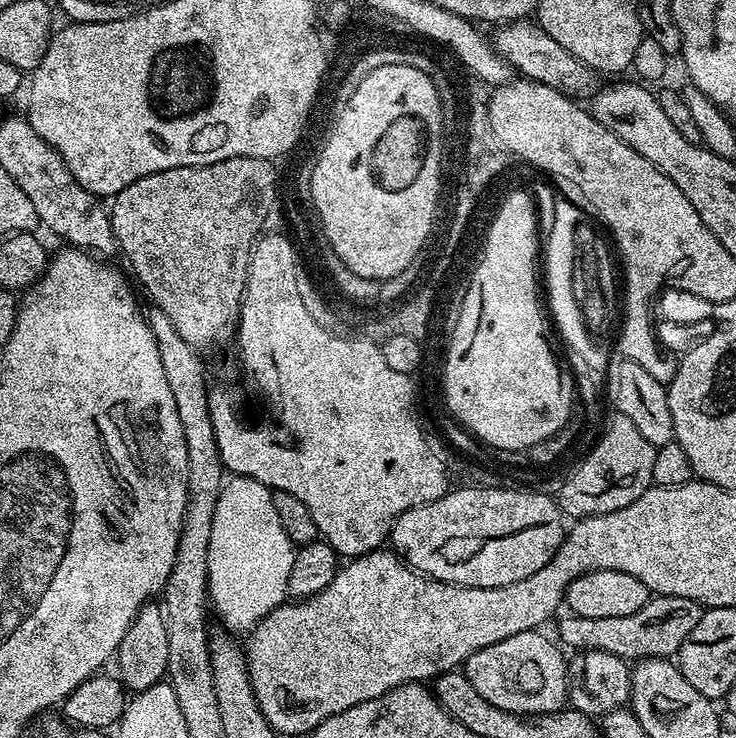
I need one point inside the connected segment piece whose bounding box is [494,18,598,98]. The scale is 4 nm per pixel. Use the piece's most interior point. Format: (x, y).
(527, 48)

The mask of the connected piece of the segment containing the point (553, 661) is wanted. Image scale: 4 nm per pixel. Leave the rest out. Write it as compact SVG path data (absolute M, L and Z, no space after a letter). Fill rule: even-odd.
M533 630L514 634L510 638L502 638L502 642L494 642L494 646L486 646L470 654L470 658L462 665L462 671L474 690L498 709L516 715L561 711L567 703L568 664L566 658L564 660L565 653L555 643L552 645L542 633L543 631Z

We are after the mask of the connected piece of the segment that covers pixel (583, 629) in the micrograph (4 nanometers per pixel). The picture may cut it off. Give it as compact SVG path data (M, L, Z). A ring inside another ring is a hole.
M653 595L646 602L646 606L642 606L642 610L634 610L634 614L622 614L622 618L561 615L559 643L565 649L574 648L573 650L585 652L605 651L629 662L646 658L672 658L679 653L682 642L686 642L690 630L698 626L701 615L701 604L690 598Z

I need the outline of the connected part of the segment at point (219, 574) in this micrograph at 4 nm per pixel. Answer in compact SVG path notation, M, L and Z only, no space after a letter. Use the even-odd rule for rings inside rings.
M232 476L221 487L220 497L214 506L208 551L208 598L211 607L216 607L217 614L228 624L254 626L289 599L288 583L297 545L293 544L286 530L282 530L282 522L278 522L278 510L274 510L272 494L271 488L254 478Z

